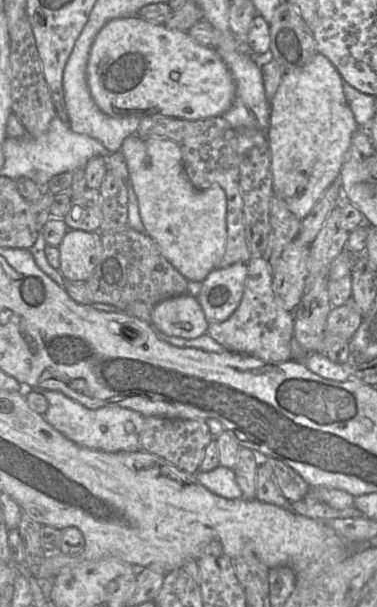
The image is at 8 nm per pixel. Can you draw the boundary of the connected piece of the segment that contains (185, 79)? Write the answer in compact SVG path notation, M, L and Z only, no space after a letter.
M139 16L113 19L97 34L87 64L87 83L99 109L112 117L168 117L201 120L221 117L233 104L235 82L215 48L198 44L185 31L168 29L163 24Z

